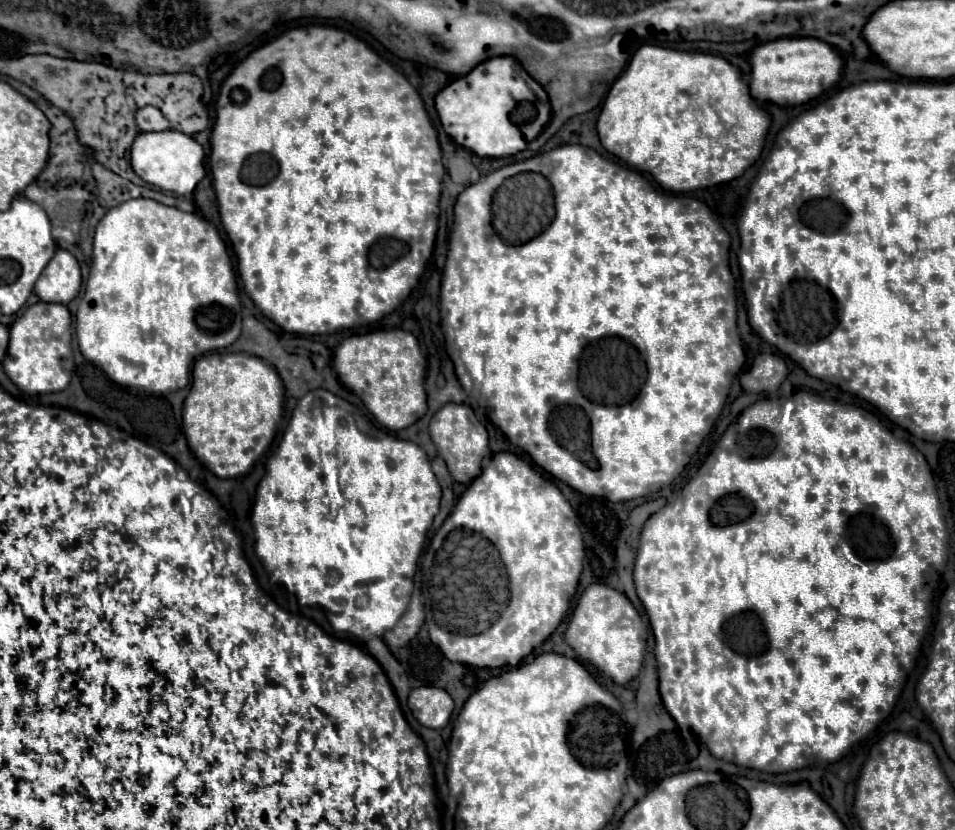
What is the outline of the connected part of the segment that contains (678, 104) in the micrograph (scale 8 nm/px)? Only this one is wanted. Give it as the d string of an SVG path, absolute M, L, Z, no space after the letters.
M642 45L626 71L612 85L598 117L598 137L606 151L628 165L650 173L660 187L674 193L706 189L740 177L762 153L770 115L754 103L742 71L710 53L686 53L658 45Z

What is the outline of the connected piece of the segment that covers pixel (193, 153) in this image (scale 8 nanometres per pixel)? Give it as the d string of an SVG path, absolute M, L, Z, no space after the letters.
M166 129L160 133L140 133L132 145L132 169L134 173L146 181L148 185L154 185L162 191L172 191L177 196L192 198L198 181L205 177L204 149L196 139L190 135L178 133L174 129Z

